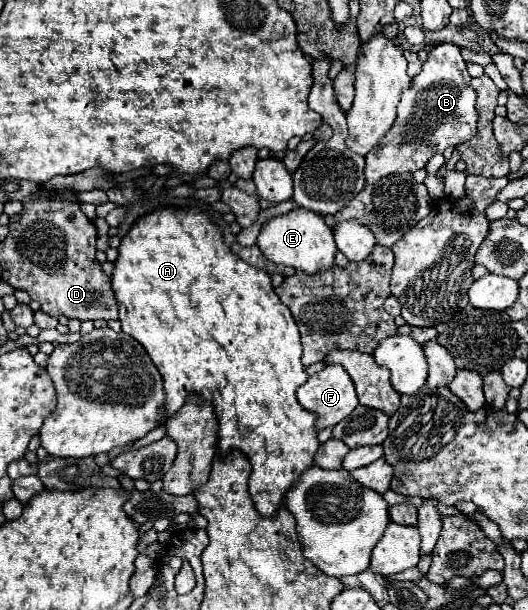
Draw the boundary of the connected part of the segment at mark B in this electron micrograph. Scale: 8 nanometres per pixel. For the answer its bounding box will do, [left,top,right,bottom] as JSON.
[365,42,477,186]

